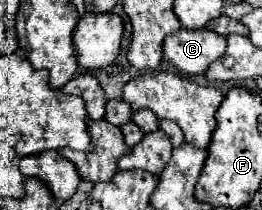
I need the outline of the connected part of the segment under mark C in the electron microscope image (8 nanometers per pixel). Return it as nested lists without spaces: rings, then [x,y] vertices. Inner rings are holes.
[[[180,29],[164,39],[164,55],[188,75],[202,75],[210,63],[224,57],[226,37],[208,29]]]

